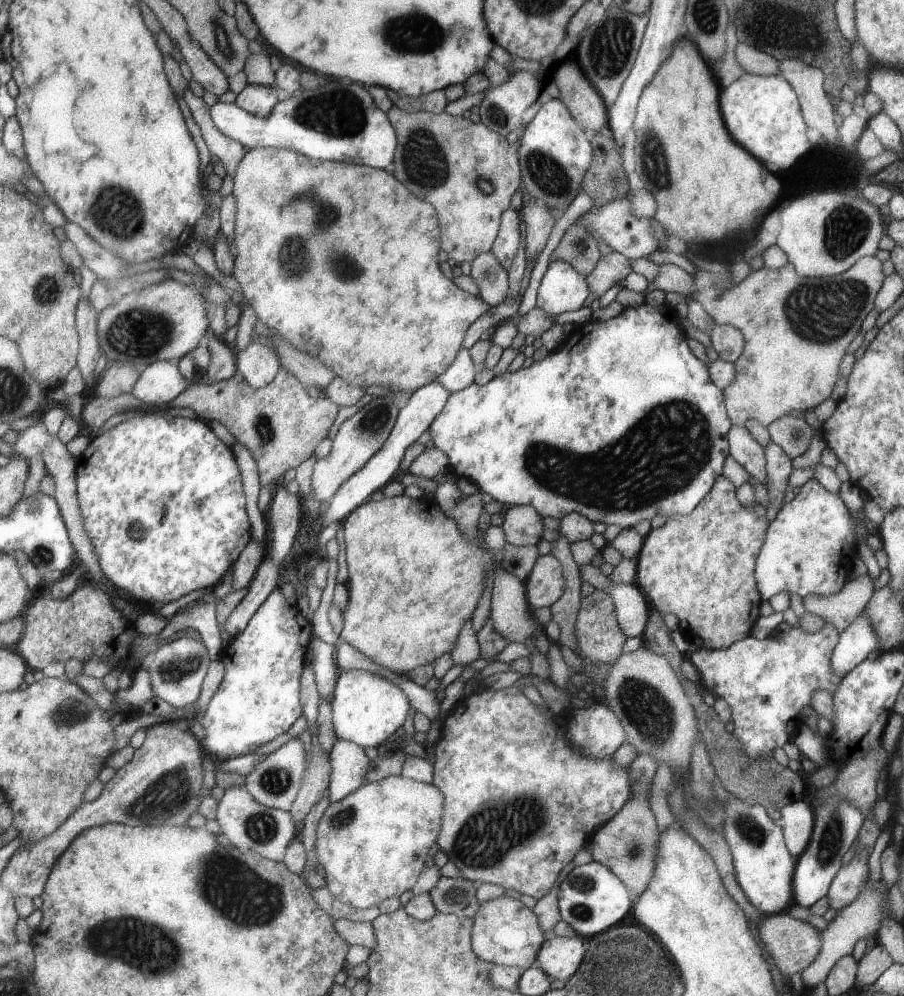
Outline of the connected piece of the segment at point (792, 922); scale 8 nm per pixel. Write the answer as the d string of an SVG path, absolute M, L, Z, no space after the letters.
M788 912L764 916L758 926L760 940L766 946L766 952L775 960L781 974L791 978L796 972L802 972L812 964L821 949L820 930L806 921L794 919Z

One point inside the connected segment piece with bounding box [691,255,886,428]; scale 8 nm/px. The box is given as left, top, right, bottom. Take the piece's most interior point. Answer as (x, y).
(796, 329)

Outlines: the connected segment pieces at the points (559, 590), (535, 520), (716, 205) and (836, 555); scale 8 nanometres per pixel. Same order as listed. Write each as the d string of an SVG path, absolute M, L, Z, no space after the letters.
M551 552L539 555L525 580L527 602L531 608L551 607L566 590L563 563Z
M514 505L506 512L504 519L501 527L505 530L507 543L532 546L543 538L543 517L533 506Z
M684 36L678 38L673 44L671 53L666 57L666 60L659 64L654 76L645 84L644 90L640 95L637 102L637 111L635 114L635 121L633 122L633 128L635 130L635 171L644 181L644 184L648 184L648 188L652 189L657 202L657 211L655 219L666 229L667 236L674 235L691 244L707 244L720 245L724 241L731 241L732 237L744 237L748 236L750 232L753 233L751 239L747 239L747 243L751 243L755 239L755 234L760 228L760 224L766 219L766 210L772 210L774 206L774 200L776 196L770 194L766 188L764 188L764 178L762 178L762 164L760 161L744 146L740 145L732 138L732 134L729 133L725 120L722 120L721 104L718 104L718 84L712 76L711 68L706 66L705 58L701 55L699 48Z
M812 478L800 487L800 492L794 500L784 503L776 518L768 529L767 542L757 556L754 576L758 590L769 599L779 592L799 594L831 595L847 584L848 575L857 556L858 543L855 541L855 527L851 511L839 493L829 491L818 479Z

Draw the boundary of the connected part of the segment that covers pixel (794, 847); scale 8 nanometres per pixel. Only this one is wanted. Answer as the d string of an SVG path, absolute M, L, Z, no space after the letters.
M800 797L781 808L777 821L783 826L788 850L799 857L808 846L815 825L814 812L808 806L807 800Z

